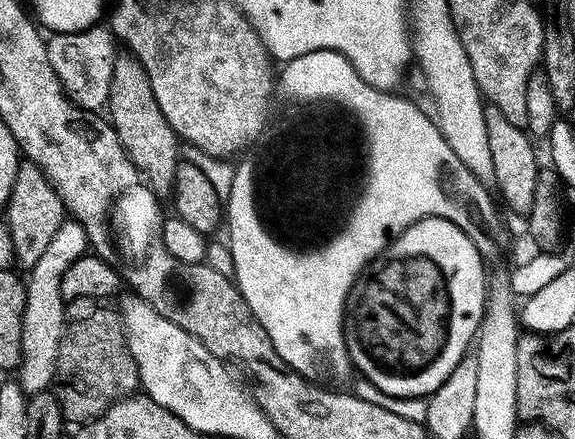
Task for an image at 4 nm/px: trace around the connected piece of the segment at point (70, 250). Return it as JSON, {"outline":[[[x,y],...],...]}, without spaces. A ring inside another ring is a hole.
{"outline":[[[71,217],[65,218],[58,233],[54,233],[54,241],[50,241],[42,257],[38,257],[38,265],[27,272],[26,313],[22,317],[22,361],[18,368],[18,382],[25,396],[49,390],[53,386],[60,340],[66,330],[66,300],[62,297],[62,277],[66,269],[81,259],[89,247],[82,225]]]}

